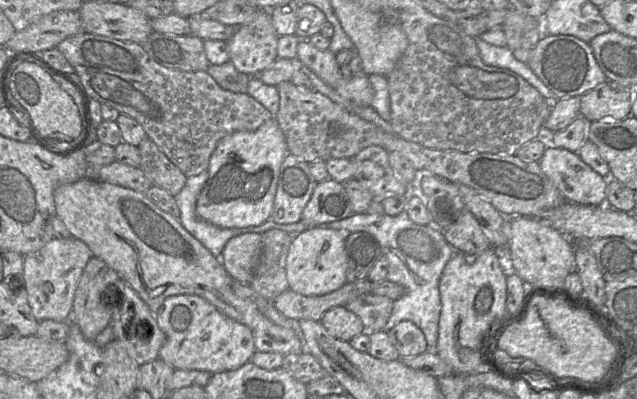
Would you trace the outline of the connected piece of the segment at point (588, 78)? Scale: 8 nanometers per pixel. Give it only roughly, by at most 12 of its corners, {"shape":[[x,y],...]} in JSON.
{"shape":[[543,32],[527,65],[559,99],[608,81],[590,44]]}

